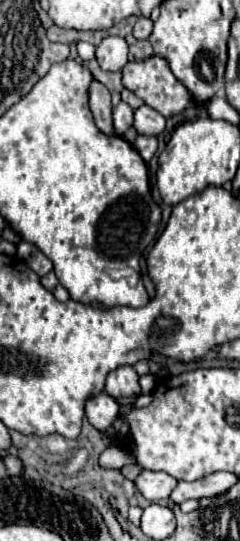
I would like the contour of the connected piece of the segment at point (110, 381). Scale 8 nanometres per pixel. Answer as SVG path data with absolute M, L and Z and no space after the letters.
M121 366L117 370L113 370L107 376L105 382L105 392L113 398L131 398L131 396L139 396L141 394L141 386L139 386L139 374L133 370L133 366Z

